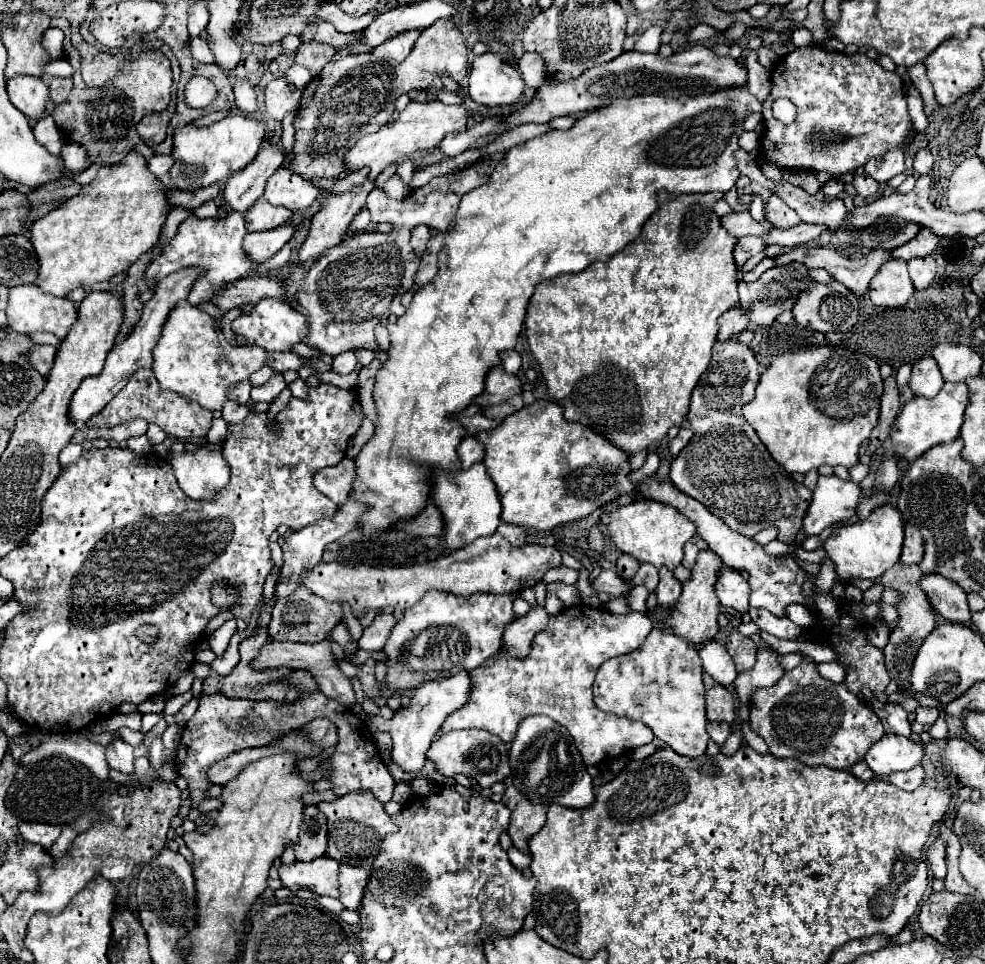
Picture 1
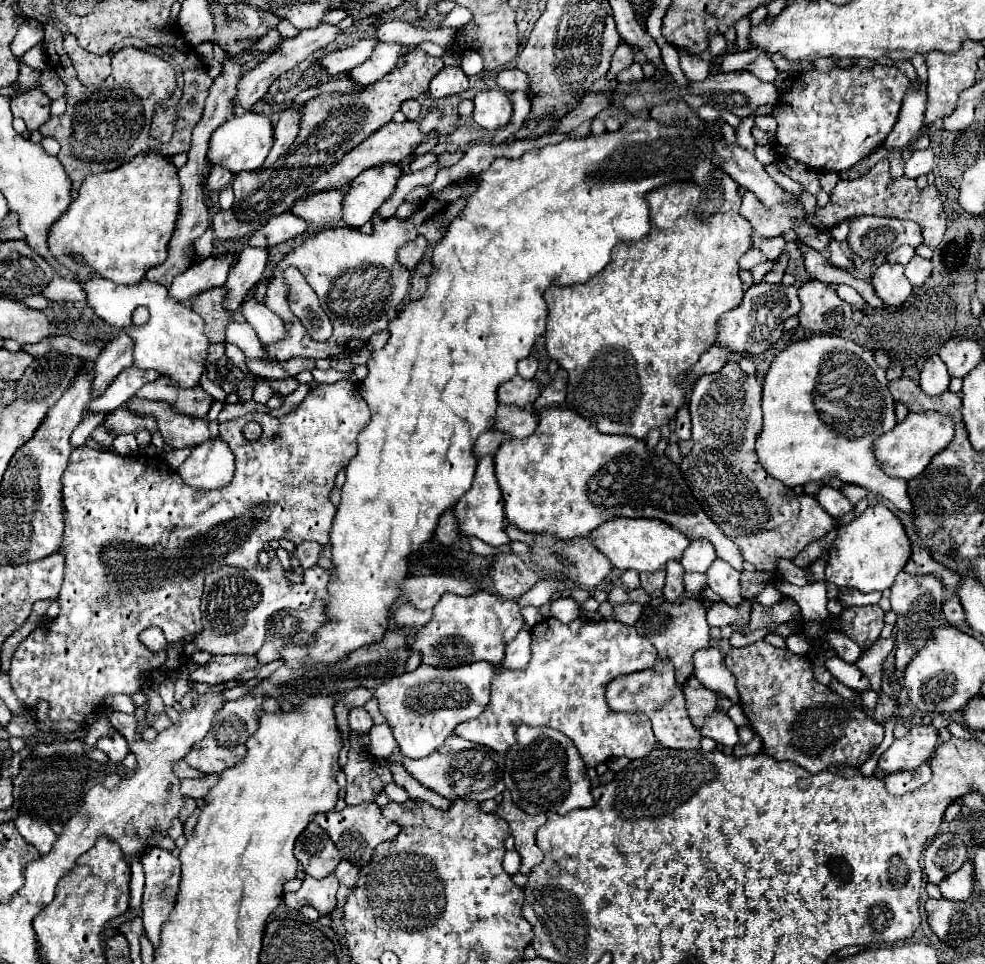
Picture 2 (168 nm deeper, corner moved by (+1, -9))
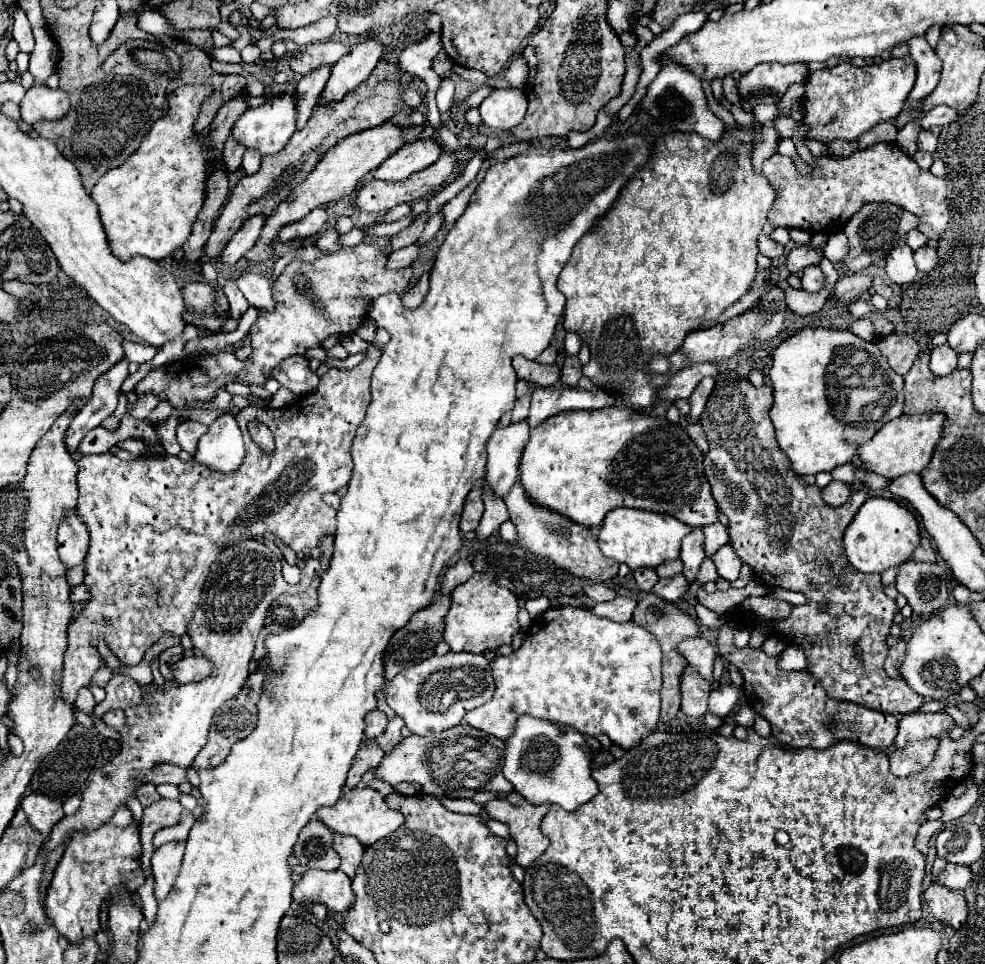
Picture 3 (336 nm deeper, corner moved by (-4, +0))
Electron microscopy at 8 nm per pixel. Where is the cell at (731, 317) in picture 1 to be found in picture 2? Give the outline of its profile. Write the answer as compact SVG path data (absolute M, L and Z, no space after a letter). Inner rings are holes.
M715 344L715 346L711 346L707 352L703 352L703 354L701 354L699 362L693 366L691 380L695 382L695 380L697 380L699 376L703 376L703 374L719 372L719 370L721 370L721 366L729 360L729 356L731 356L731 352L725 352L725 348L717 348L717 344Z

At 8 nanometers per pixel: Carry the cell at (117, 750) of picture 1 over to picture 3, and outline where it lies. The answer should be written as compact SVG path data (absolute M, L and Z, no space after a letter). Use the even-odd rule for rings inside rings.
M112 709L112 711L106 711L104 713L104 723L108 725L108 727L112 727L112 729L120 729L122 725L124 725L124 721L126 721L126 717L124 717L124 711L120 711L120 709Z

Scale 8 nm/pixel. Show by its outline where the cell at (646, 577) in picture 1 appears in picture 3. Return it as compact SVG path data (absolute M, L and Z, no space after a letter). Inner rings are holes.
M676 559L676 561L664 561L662 565L656 567L656 573L660 577L674 577L678 573L682 573L682 561Z

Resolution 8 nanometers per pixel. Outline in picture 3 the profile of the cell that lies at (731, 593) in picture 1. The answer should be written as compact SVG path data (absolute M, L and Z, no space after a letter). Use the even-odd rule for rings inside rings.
M722 545L714 555L712 555L712 561L716 563L716 569L718 569L718 575L726 581L734 581L740 573L740 567L742 567L742 561L738 559L738 555L734 553L734 549L730 545Z

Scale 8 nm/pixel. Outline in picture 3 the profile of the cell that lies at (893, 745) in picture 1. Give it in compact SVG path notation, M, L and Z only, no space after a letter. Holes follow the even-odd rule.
M914 711L910 715L902 715L896 735L896 747L904 747L910 741L916 739L928 739L928 737L940 737L952 727L952 717L946 711L938 713L922 713Z

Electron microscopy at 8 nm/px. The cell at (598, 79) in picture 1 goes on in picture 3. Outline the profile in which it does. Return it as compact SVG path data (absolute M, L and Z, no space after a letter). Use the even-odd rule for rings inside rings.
M762 63L740 79L738 91L742 97L748 97L752 105L776 103L778 99L782 99L782 95L792 83L804 85L806 81L808 81L806 63L790 63L790 65Z

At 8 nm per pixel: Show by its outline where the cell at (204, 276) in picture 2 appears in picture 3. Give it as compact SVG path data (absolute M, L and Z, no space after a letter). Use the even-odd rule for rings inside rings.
M252 215L246 219L246 223L240 227L240 231L228 241L228 245L222 251L222 261L226 265L234 265L240 257L244 257L254 245L260 235L260 229L266 221L266 215Z

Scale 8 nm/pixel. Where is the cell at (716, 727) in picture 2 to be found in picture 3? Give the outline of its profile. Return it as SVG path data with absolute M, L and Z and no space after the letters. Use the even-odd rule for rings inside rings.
M734 685L714 687L712 693L710 693L710 699L708 699L708 709L712 713L720 715L720 717L726 717L734 709L740 695L742 695L742 691L738 687L734 687Z

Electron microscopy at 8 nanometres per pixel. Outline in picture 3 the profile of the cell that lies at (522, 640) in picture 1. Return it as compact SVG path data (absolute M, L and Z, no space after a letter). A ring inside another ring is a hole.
M446 653L434 655L402 673L398 673L384 687L388 705L400 715L406 727L416 735L432 735L462 723L464 715L480 707L494 695L494 681L490 665L484 655L474 653Z

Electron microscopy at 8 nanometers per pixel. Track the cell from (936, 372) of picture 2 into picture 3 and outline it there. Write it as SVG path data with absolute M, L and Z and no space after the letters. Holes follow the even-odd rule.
M948 343L932 349L930 369L934 375L950 375L956 367L958 367L958 353Z

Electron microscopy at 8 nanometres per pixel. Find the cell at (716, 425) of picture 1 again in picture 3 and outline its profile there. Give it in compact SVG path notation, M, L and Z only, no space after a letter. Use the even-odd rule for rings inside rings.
M722 373L718 375L714 393L710 395L706 409L700 417L700 423L708 435L710 451L704 455L704 469L706 479L712 485L712 495L718 503L718 509L730 519L730 545L734 547L736 555L742 563L750 565L756 577L766 587L780 587L790 591L802 591L808 597L806 605L792 607L792 615L786 619L762 619L750 617L746 623L748 629L764 629L770 633L778 633L788 637L794 645L804 649L808 667L806 671L812 673L828 697L838 701L850 701L868 709L876 709L882 713L892 715L906 715L914 713L922 707L924 699L914 689L908 687L904 679L890 679L884 671L884 659L888 655L886 637L894 623L894 615L898 613L898 605L894 599L886 597L882 591L880 575L864 575L858 573L848 559L844 557L842 535L862 503L868 499L868 487L862 485L854 491L842 507L830 507L822 503L820 489L816 485L808 485L800 475L794 475L790 467L790 459L786 459L784 451L778 447L774 437L774 427L770 421L770 407L774 405L772 387L754 387L748 379L738 377L736 373ZM828 603L828 611L822 613L818 607ZM860 651L860 659L858 653Z

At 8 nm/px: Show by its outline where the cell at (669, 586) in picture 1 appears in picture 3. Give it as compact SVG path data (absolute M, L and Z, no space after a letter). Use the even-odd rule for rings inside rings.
M692 529L684 541L682 541L682 553L680 559L684 561L684 575L688 581L694 581L698 567L706 559L706 551L702 551L702 529Z

